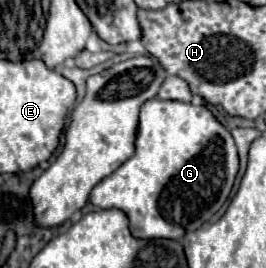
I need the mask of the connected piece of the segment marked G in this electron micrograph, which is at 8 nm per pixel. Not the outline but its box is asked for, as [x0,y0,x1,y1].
[91,98,239,240]

